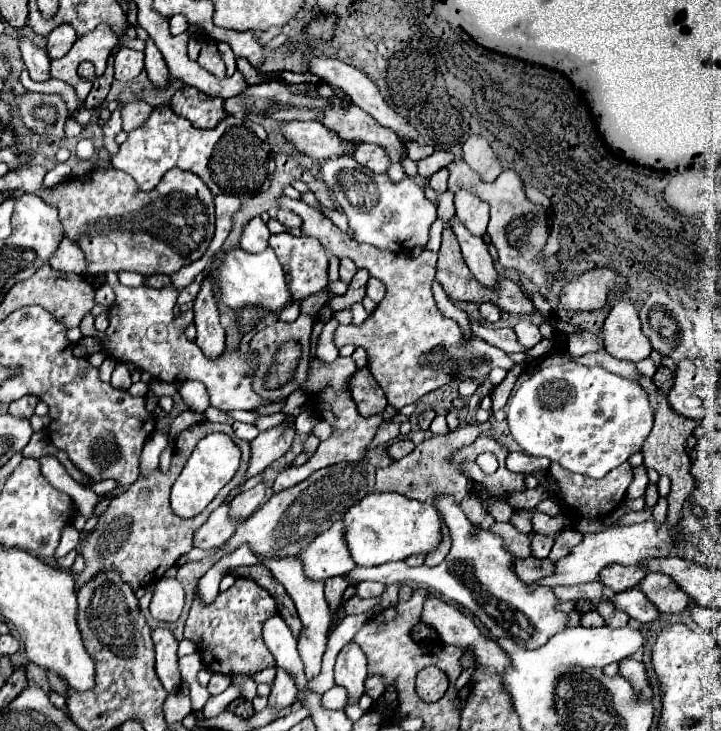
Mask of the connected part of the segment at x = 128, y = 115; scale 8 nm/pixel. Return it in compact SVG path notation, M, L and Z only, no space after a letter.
M138 101L138 103L130 103L128 107L124 107L122 111L122 127L124 131L132 131L136 127L140 127L152 113L152 107L144 101Z

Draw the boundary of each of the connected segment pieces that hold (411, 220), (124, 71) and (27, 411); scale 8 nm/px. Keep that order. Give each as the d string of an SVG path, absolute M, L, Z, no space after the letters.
M338 155L320 161L320 177L332 191L336 205L346 213L354 239L394 253L404 253L416 245L426 245L428 229L436 219L436 207L424 197L424 191L412 177L392 183L388 175L378 175L356 163L352 155Z
M130 47L118 49L116 61L114 61L114 77L118 81L134 79L142 69L144 69L144 53L142 51L136 51Z
M24 395L24 397L20 397L20 399L16 399L12 405L10 405L10 409L8 409L8 413L12 413L12 415L24 415L24 417L32 417L34 415L34 407L38 405L38 397L36 395Z

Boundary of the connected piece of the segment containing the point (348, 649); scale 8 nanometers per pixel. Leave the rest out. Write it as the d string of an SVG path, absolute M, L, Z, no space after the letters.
M350 641L338 653L336 659L336 683L348 689L350 703L358 701L364 693L364 679L366 679L366 655L358 643Z

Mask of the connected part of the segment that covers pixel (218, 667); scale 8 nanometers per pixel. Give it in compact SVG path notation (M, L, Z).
M238 577L228 591L218 593L218 597L208 605L202 603L196 593L184 625L184 637L198 645L198 653L210 673L252 675L266 667L274 667L272 653L262 639L262 627L264 621L276 613L276 599L264 587L248 577Z

